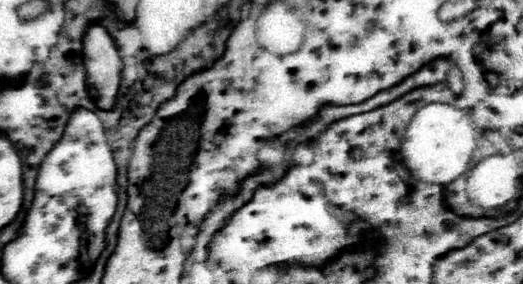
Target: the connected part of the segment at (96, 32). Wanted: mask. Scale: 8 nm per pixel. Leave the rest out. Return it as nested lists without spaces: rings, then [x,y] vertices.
[[[92,22],[84,34],[84,64],[88,84],[98,92],[98,108],[114,108],[116,92],[120,86],[122,60],[114,38],[104,26],[96,22]]]

